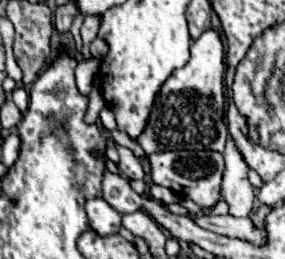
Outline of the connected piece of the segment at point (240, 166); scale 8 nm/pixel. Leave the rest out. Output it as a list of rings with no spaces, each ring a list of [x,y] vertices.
[[[229,137],[223,151],[225,168],[221,195],[229,203],[229,213],[233,217],[249,217],[253,205],[253,185],[249,183],[249,165],[245,163],[235,141]]]

